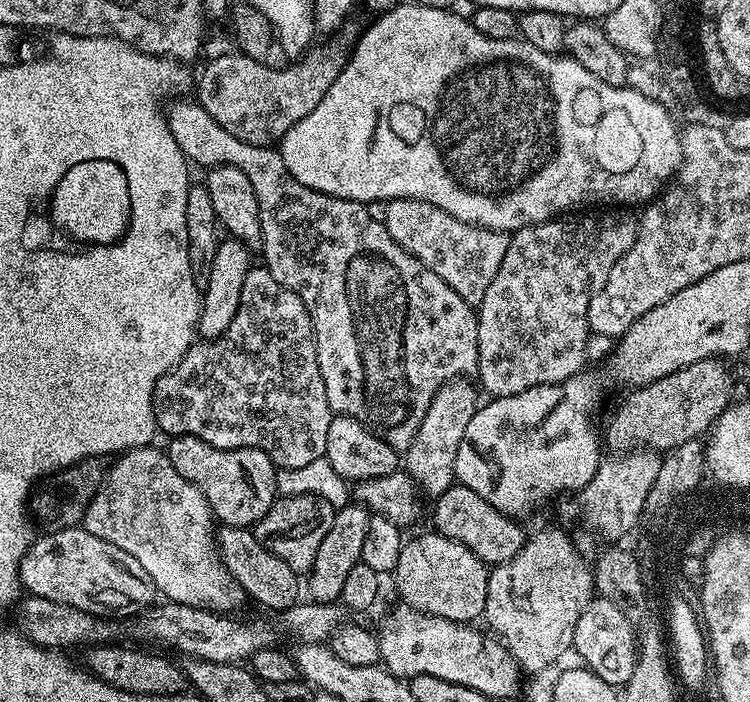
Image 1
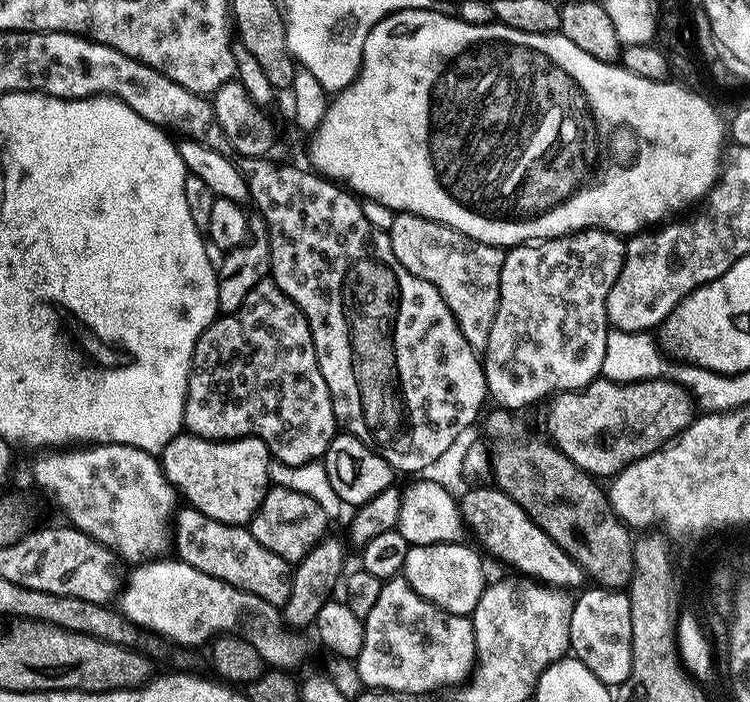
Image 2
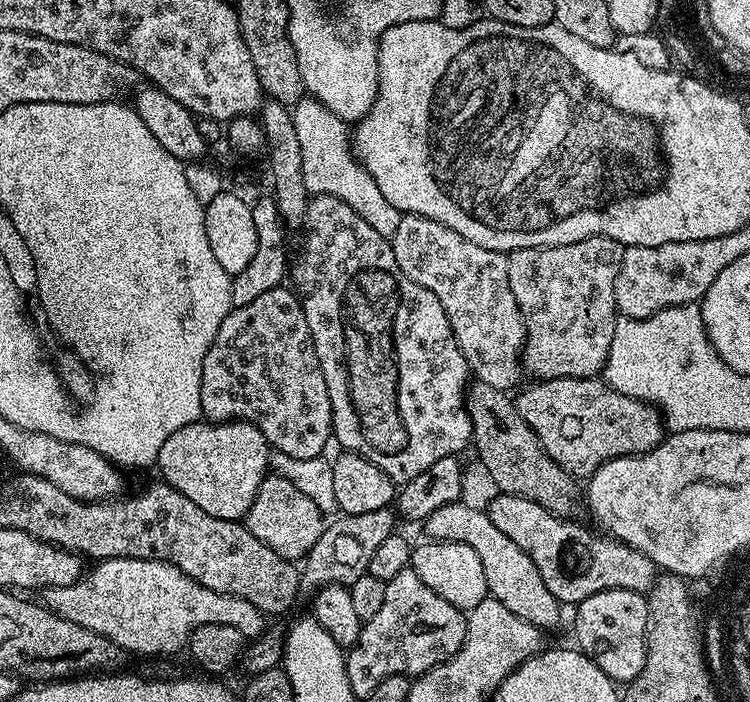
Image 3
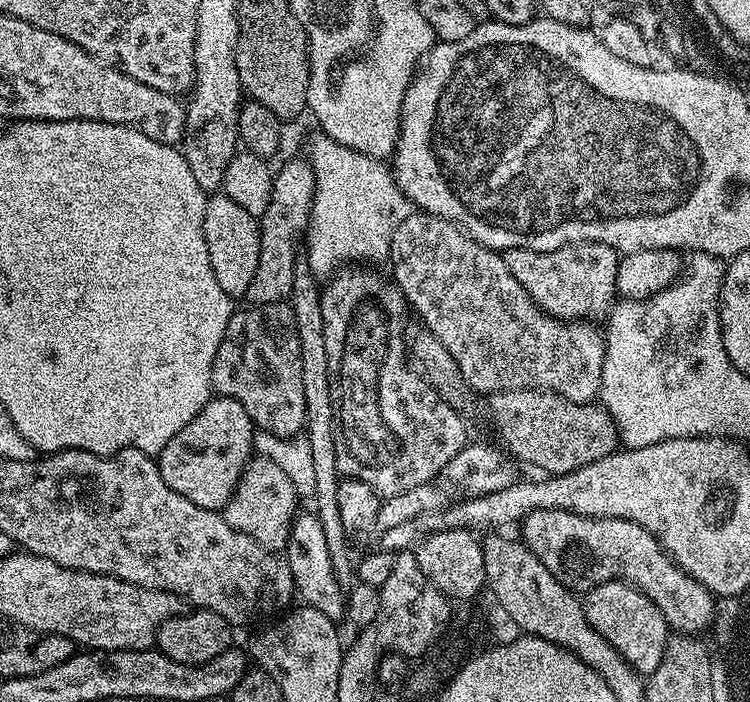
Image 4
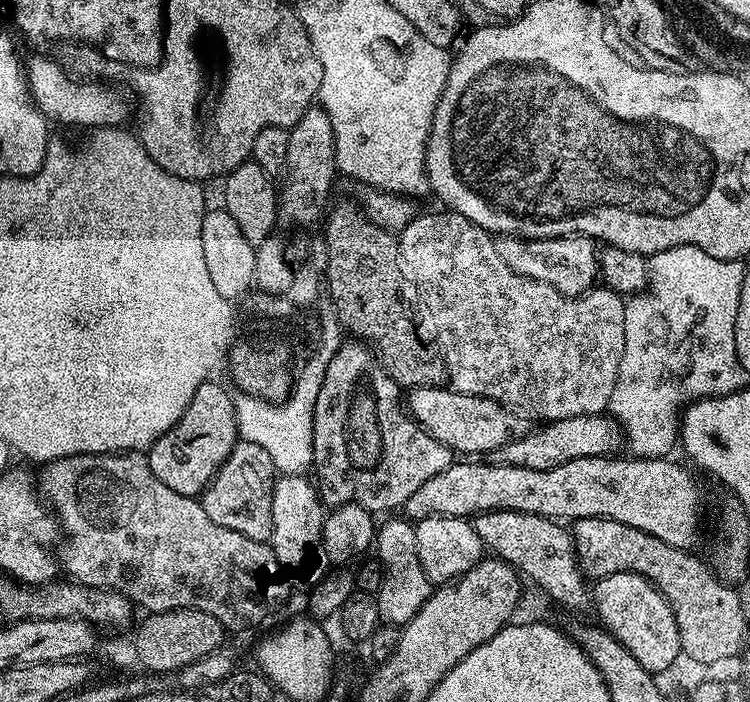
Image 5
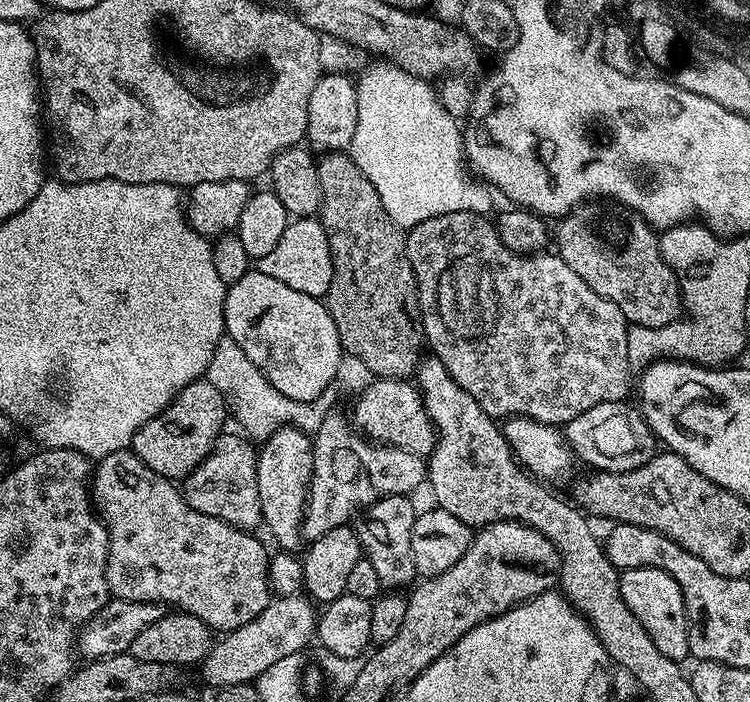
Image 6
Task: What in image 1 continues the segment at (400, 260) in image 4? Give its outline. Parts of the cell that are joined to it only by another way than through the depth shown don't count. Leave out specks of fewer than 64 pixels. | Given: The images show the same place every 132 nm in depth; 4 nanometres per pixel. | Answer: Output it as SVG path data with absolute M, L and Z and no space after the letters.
M389 200L385 208L388 209L385 210L384 216L382 215L382 222L388 228L390 238L394 238L394 242L398 242L402 250L414 254L414 258L418 258L422 266L434 270L434 274L438 274L438 278L442 278L442 282L446 282L446 286L454 290L454 294L462 294L467 304L479 306L490 287L490 282L494 282L494 274L498 274L498 266L502 266L502 258L506 258L509 237L502 232L490 232L487 228L468 226L463 229L464 244L456 244L458 221L450 214L442 212L438 206L421 200Z

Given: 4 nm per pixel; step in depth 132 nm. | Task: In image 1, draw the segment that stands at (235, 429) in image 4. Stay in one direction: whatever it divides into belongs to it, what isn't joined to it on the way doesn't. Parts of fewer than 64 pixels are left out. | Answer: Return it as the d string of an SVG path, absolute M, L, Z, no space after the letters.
M173 436L167 441L166 451L174 470L186 478L206 498L206 502L212 508L212 515L221 525L229 528L252 528L270 510L273 500L277 499L276 468L272 459L262 450L257 448L235 448L234 450L222 450L210 446L202 438L197 436Z

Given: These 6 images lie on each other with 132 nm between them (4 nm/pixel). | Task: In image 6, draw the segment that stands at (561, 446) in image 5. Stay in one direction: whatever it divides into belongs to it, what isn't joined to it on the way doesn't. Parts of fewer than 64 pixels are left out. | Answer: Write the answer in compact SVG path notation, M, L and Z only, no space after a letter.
M598 402L598 406L590 406L578 418L563 425L564 438L572 449L575 459L589 464L589 469L597 472L625 472L634 470L655 456L658 451L656 435L644 420L639 407L628 405L628 402Z

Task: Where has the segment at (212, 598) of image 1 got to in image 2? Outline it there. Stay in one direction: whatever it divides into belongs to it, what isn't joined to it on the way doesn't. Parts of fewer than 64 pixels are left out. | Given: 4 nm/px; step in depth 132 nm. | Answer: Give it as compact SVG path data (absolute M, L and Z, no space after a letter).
M92 444L79 450L54 450L41 456L44 457L36 464L36 484L56 499L57 506L68 515L67 523L71 527L115 552L121 561L129 560L132 566L163 557L167 548L169 551L174 540L172 527L178 511L178 493L153 453L125 444Z

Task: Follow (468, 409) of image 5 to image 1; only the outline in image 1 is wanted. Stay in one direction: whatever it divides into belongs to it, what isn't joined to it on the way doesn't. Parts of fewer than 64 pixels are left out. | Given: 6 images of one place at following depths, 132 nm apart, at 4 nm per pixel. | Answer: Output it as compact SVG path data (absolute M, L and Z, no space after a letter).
M717 358L715 360L703 360L702 362L694 362L690 366L686 366L682 370L674 370L674 374L666 374L666 378L658 378L654 382L649 384L641 384L633 387L632 392L620 405L616 408L616 413L608 420L608 440L606 436L606 444L612 447L612 450L632 450L637 446L643 446L648 450L667 450L670 448L677 448L682 446L682 442L690 442L691 440L703 437L705 433L711 429L712 423L714 423L725 410L727 410L730 401L733 399L732 396L732 376L728 373L728 368L723 359Z

